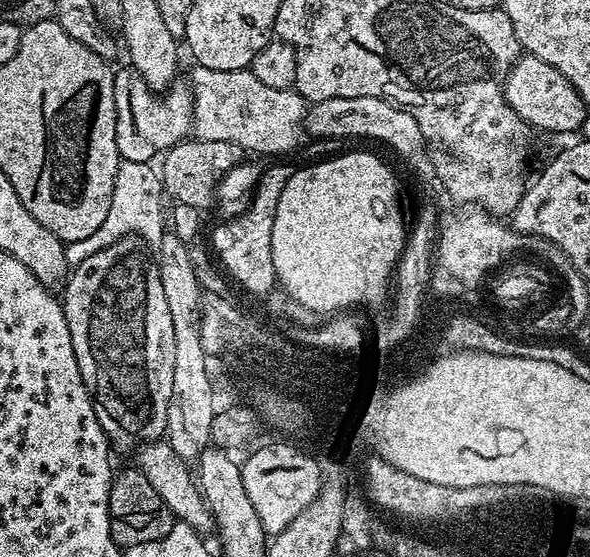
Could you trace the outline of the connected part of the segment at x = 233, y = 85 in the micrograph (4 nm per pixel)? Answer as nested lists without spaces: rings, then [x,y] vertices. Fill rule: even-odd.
[[[197,66],[191,67],[188,81],[190,95],[194,97],[194,123],[192,132],[197,139],[208,142],[232,142],[247,153],[259,152],[262,156],[278,158],[281,152],[290,152],[304,137],[304,125],[308,111],[307,101],[293,88],[272,90],[272,86],[264,86],[260,78],[256,78],[249,70],[229,72],[228,70],[208,70]]]

